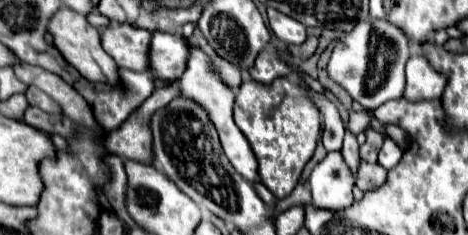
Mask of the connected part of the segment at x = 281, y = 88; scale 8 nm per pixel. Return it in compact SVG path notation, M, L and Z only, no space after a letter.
M277 77L269 85L249 79L239 87L233 119L257 157L261 183L269 187L277 199L287 197L295 189L299 175L311 159L319 139L319 109L315 103L287 77Z

